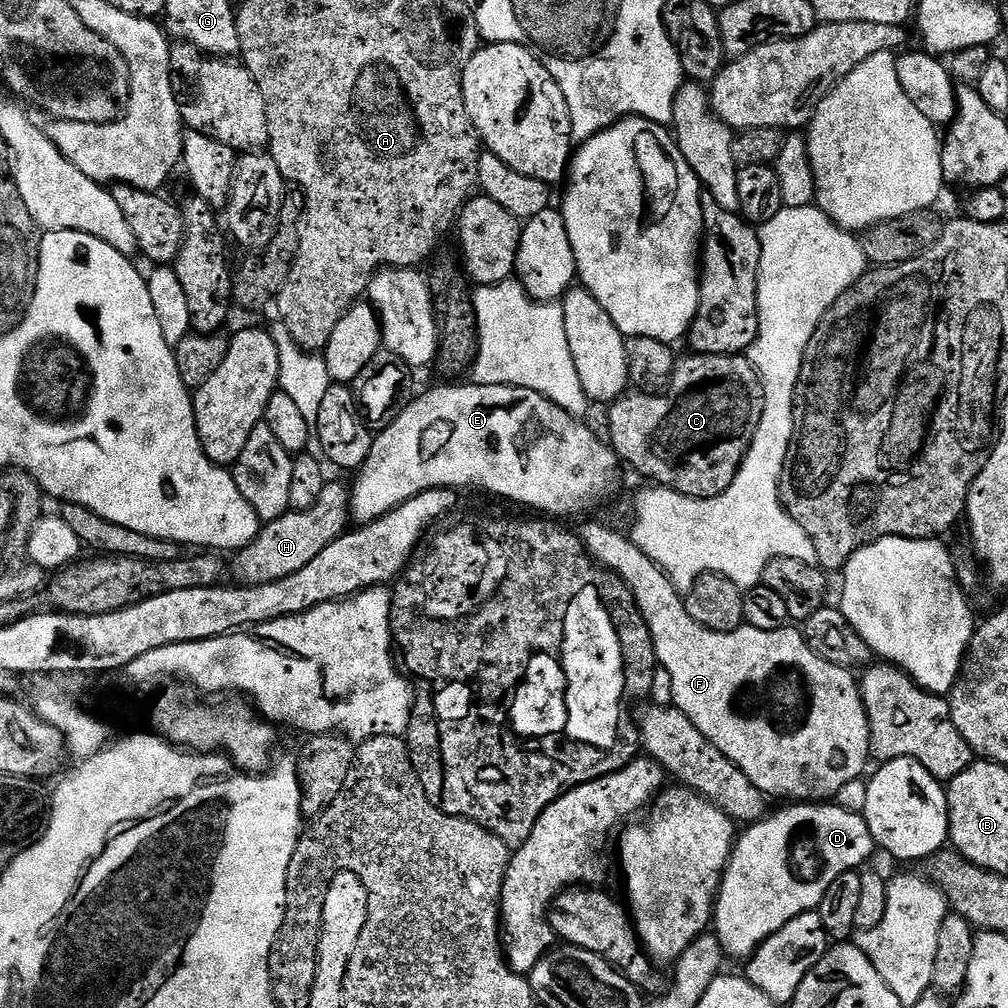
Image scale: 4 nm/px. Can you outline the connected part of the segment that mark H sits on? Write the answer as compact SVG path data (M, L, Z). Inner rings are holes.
M325 483L322 494L318 494L318 502L314 506L310 506L310 510L305 512L288 511L282 518L267 521L261 527L260 533L254 537L245 548L239 549L235 553L234 559L231 561L230 568L236 571L236 576L241 585L250 584L269 584L270 582L278 582L282 578L290 578L290 574L298 574L298 570L302 570L302 566L306 566L313 558L318 558L318 554L322 554L322 550L326 550L326 546L330 546L330 542L334 542L338 537L344 535L350 528L350 488L346 483L332 484Z

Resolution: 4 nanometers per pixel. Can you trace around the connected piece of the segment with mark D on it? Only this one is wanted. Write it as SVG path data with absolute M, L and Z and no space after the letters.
M796 802L785 808L788 808L785 812L773 811L756 824L747 825L739 833L732 857L728 859L720 895L716 897L714 932L720 937L721 949L729 957L751 956L766 938L782 930L786 922L804 912L817 911L826 890L830 890L830 882L847 872L863 869L872 852L877 851L861 813L842 810L835 802Z

